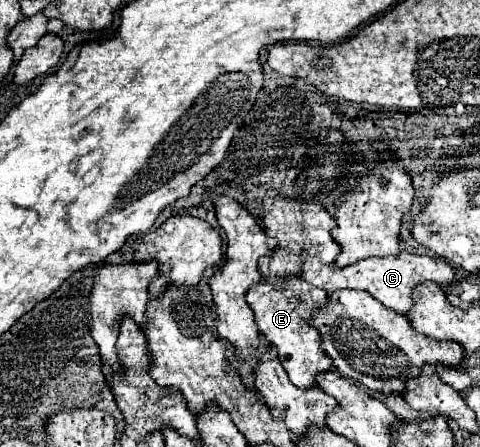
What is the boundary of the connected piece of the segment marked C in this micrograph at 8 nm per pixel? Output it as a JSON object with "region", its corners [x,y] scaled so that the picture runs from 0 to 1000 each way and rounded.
{"region":[[[835,562],[823,575],[769,575],[769,579],[752,579],[740,593],[702,602],[698,593],[677,593],[665,579],[648,579],[640,575],[631,588],[631,620],[640,633],[648,633],[652,642],[669,642],[681,655],[694,651],[710,651],[710,647],[756,647],[765,655],[773,655],[785,673],[794,673],[802,687],[835,700],[835,705],[852,705],[852,696],[860,691],[860,660],[865,660],[865,642],[873,642],[881,629],[902,629],[906,638],[915,638],[919,647],[931,647],[935,638],[944,638],[948,624],[948,602],[919,584],[919,579],[902,579],[890,570],[856,570],[848,562]]]}

